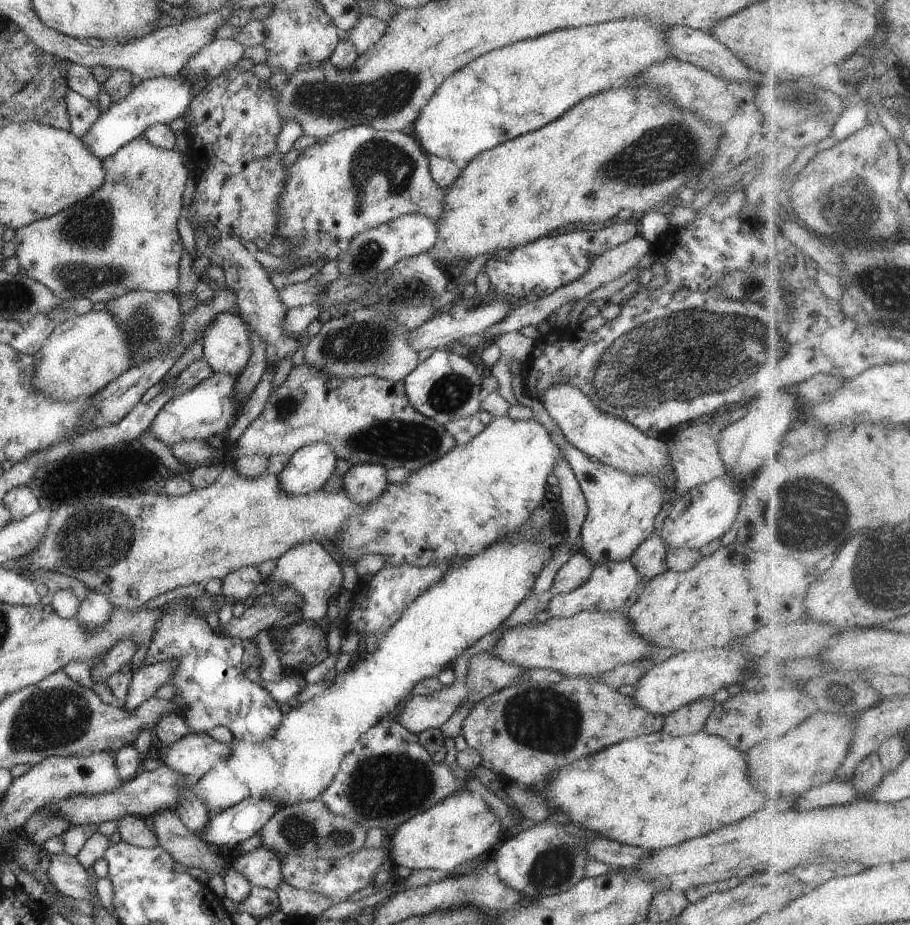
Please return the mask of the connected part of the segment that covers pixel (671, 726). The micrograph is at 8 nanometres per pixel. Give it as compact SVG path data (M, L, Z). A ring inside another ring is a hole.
M713 697L698 699L681 706L663 717L661 730L675 737L700 732L715 706Z

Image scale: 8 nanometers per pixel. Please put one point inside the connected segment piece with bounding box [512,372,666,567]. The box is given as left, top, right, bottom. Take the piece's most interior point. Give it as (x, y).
(621, 507)

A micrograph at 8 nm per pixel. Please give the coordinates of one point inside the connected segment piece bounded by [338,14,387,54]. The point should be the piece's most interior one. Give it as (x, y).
(368, 29)

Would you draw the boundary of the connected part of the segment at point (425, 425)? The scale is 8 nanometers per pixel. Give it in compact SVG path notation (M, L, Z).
M300 363L298 366L293 366L292 370L288 373L288 376L284 379L282 384L279 384L268 397L264 410L260 413L260 416L250 423L250 426L242 433L242 436L235 442L233 447L234 460L241 459L245 456L256 455L286 455L291 457L293 452L296 452L299 448L311 445L312 443L324 443L333 450L333 453L337 458L342 460L350 460L353 465L360 463L376 463L377 465L385 466L387 469L405 468L410 473L422 468L424 465L430 464L433 460L443 456L445 452L448 452L457 442L445 431L442 425L439 425L436 421L422 416L417 410L414 410L405 393L404 381L391 381L383 379L374 375L368 375L363 377L342 377L341 379L326 379L324 380L323 372L315 366L308 363Z

